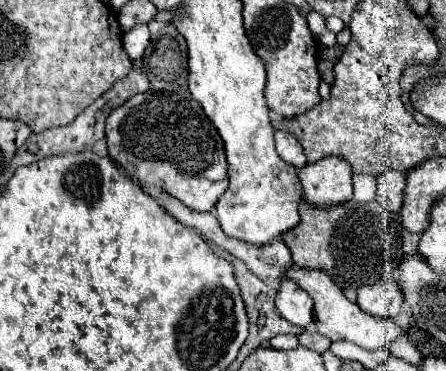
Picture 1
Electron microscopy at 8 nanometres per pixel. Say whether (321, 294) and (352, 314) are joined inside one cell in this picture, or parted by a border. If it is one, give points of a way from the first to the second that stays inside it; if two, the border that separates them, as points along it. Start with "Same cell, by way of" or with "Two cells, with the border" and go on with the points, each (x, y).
Same cell, by way of (337, 300)

